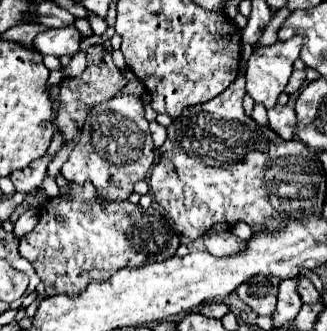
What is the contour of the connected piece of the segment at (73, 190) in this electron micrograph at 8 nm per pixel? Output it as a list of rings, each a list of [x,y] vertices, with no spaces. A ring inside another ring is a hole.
[[[86,181],[84,185],[70,185],[70,195],[66,195],[60,189],[60,195],[56,199],[50,199],[48,203],[44,201],[40,205],[40,221],[38,225],[26,233],[20,239],[20,255],[32,263],[36,269],[38,277],[46,285],[46,295],[58,295],[58,293],[80,293],[84,285],[96,279],[108,279],[112,273],[130,267],[140,267],[148,259],[148,251],[144,249],[144,243],[154,243],[154,249],[158,249],[158,261],[164,261],[172,257],[180,245],[176,231],[168,223],[168,219],[162,217],[162,213],[156,213],[154,209],[148,209],[148,213],[140,213],[144,209],[134,207],[130,203],[114,203],[114,201],[104,201],[92,181]]]

